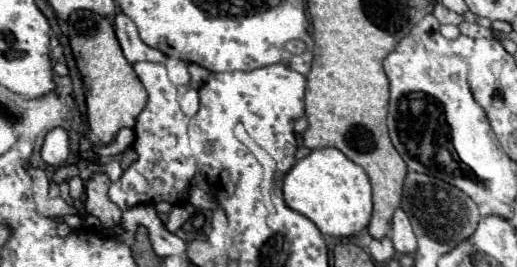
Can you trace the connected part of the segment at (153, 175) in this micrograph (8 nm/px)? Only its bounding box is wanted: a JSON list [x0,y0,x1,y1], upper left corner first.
[108,61,196,211]

